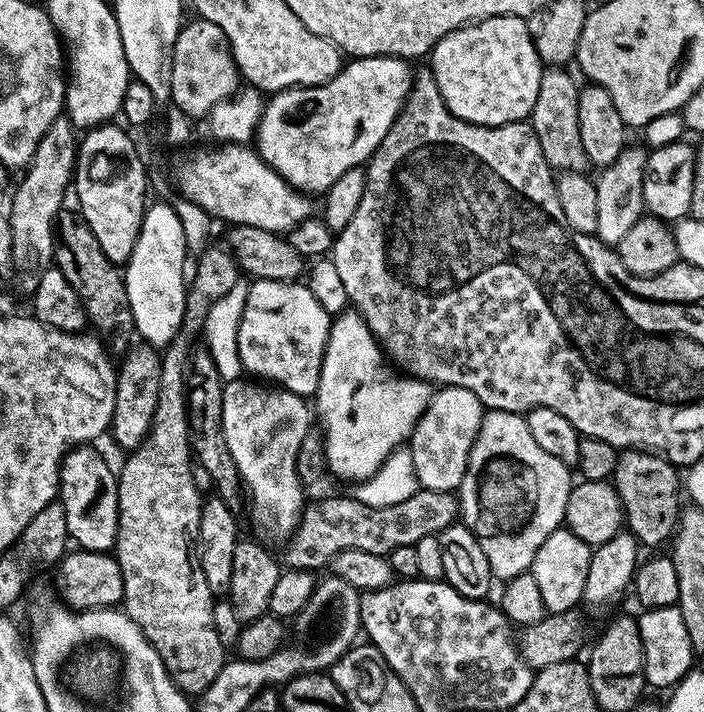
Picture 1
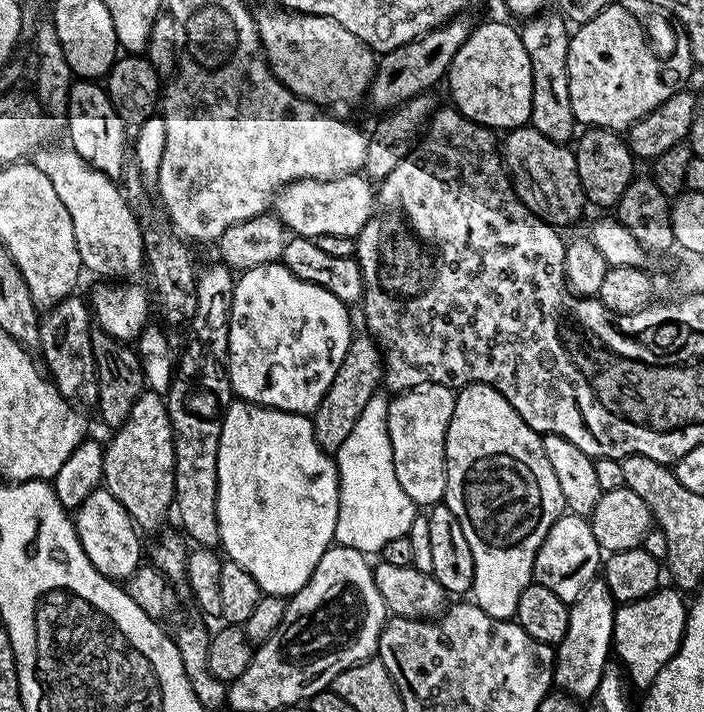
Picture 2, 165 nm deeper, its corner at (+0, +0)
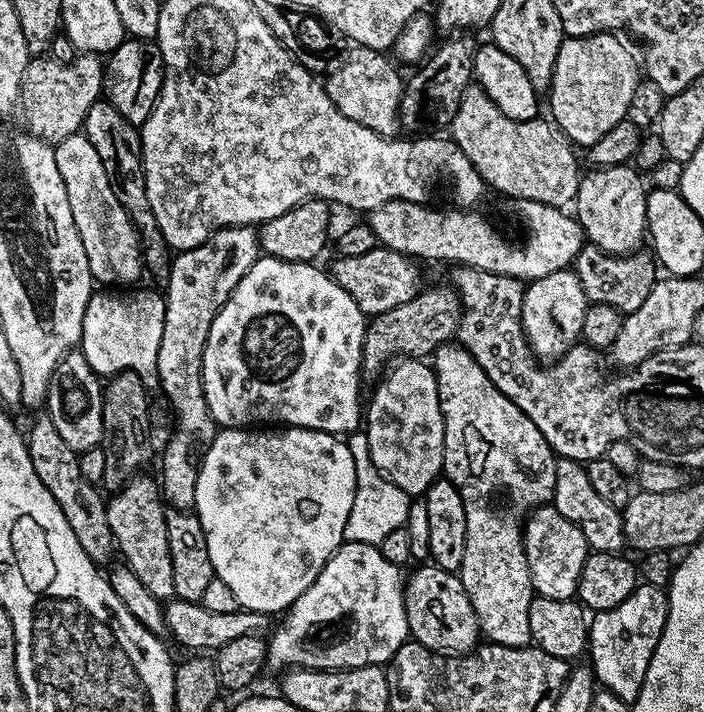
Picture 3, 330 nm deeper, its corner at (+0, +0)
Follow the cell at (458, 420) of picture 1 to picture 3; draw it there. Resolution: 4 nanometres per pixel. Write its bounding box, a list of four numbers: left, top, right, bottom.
[366,358,444,498]

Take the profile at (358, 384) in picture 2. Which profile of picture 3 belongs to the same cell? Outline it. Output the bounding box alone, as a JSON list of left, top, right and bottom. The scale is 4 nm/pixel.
[363,286,461,377]

